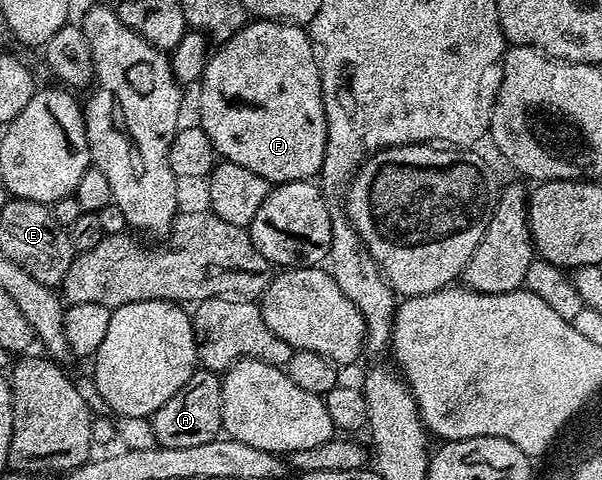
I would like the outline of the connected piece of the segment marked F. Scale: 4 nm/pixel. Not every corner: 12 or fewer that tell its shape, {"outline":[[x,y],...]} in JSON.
{"outline":[[256,18],[208,56],[198,127],[272,186],[312,180],[317,51]]}

